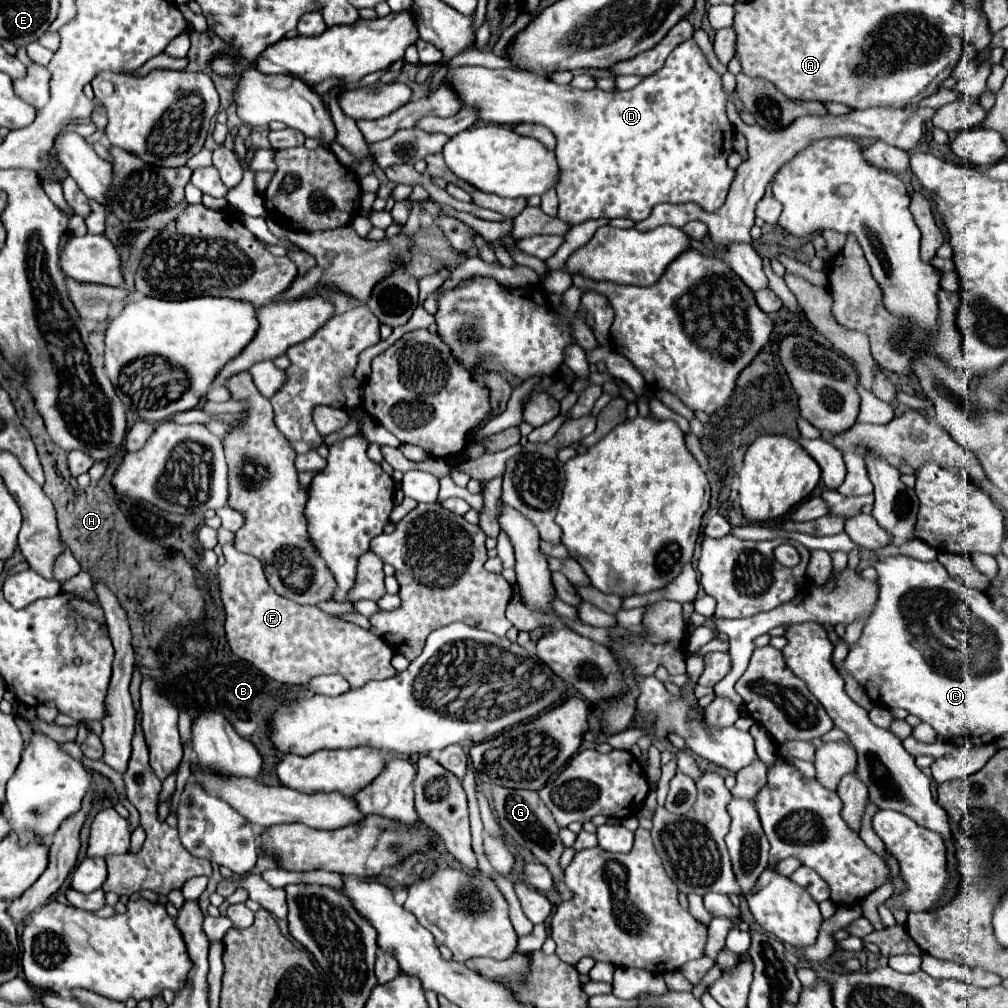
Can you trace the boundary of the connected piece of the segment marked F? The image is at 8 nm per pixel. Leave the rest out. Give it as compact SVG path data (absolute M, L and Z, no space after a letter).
M231 543L223 545L223 555L225 565L219 567L219 579L225 605L225 635L239 659L285 685L305 685L315 675L337 673L349 681L351 689L359 689L371 679L389 679L397 673L391 665L393 651L385 641L317 607L303 607L277 595L265 579L261 561L239 553Z

